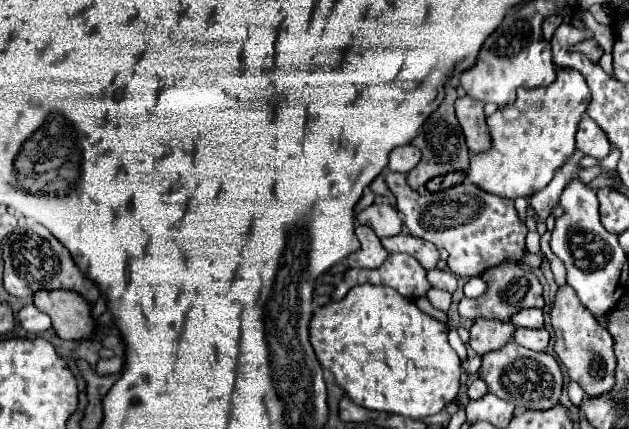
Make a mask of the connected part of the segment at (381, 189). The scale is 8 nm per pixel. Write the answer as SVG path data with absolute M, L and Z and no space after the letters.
M379 175L379 177L369 185L369 189L371 189L375 195L383 195L383 197L387 197L387 199L389 199L389 203L395 207L395 197L389 193L389 187L385 185L383 175Z

